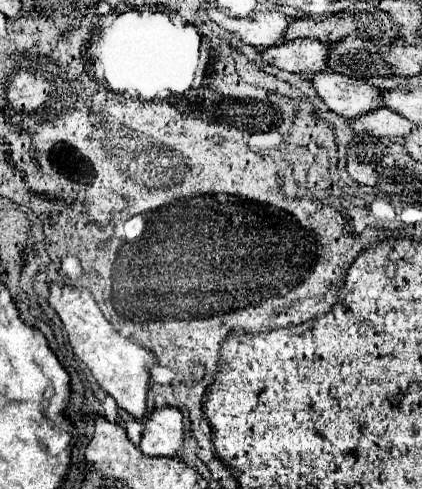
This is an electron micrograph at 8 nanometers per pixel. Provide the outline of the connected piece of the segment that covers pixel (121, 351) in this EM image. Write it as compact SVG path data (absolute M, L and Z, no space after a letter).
M50 283L48 305L58 313L60 321L66 325L66 335L74 355L86 363L86 367L92 371L98 385L110 397L114 397L120 409L128 411L136 419L142 419L146 415L146 393L148 393L148 381L150 381L150 373L146 365L156 361L154 353L144 349L142 345L132 343L130 339L124 339L104 319L92 293L84 287L58 287Z

